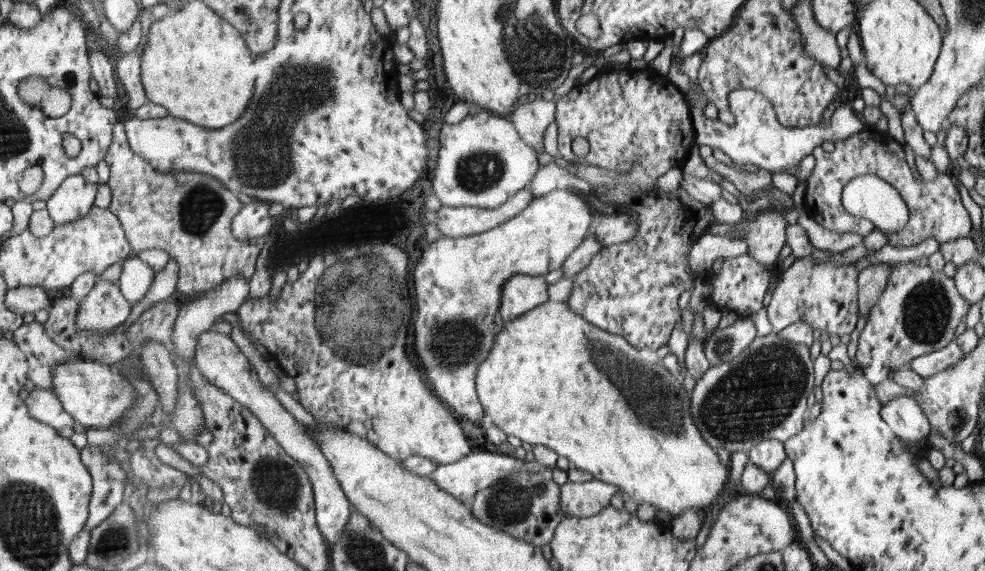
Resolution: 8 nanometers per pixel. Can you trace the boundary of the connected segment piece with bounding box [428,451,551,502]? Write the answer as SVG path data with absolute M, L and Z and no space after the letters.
M472 452L470 456L464 456L464 459L458 460L452 464L438 465L432 473L430 473L430 480L434 484L438 484L444 492L451 493L456 500L460 502L470 502L478 491L494 485L494 483L505 480L506 476L514 471L528 470L528 471L544 471L551 470L538 464L536 460L526 461L525 459L518 459L514 456L508 456L504 453L496 452Z

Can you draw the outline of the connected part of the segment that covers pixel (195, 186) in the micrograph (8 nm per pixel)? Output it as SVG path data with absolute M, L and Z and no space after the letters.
M119 122L115 126L115 142L107 152L105 161L110 168L107 184L112 193L108 209L122 221L127 240L135 255L149 249L162 249L168 252L170 260L179 267L176 290L180 294L192 296L200 292L208 293L229 279L244 277L249 281L252 278L254 268L257 268L255 248L258 247L262 253L262 249L265 248L264 241L258 239L244 242L234 236L234 231L231 229L232 219L239 214L243 204L237 194L228 189L222 180L208 173L156 169L145 158L130 149L124 122Z

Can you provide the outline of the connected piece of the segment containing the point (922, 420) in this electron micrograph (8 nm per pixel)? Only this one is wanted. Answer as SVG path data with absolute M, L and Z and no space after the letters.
M898 396L883 403L880 416L892 432L904 441L916 443L931 432L930 420L924 414L922 406L918 406L918 402L909 396Z

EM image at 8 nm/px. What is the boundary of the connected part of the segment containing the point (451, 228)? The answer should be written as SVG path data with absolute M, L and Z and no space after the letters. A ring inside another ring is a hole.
M524 188L512 195L506 203L493 209L442 206L436 211L436 226L444 237L454 239L481 234L516 217L532 199L534 194Z

